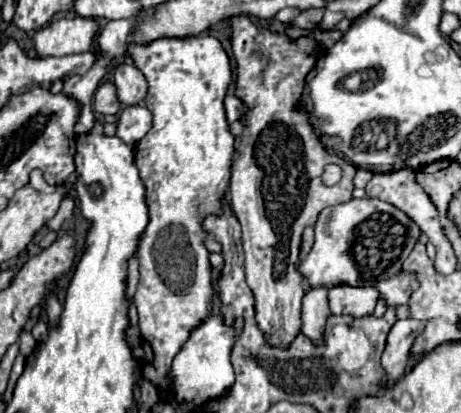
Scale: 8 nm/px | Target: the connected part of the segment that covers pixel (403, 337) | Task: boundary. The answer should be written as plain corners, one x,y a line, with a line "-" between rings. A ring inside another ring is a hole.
398,320
386,340
386,350
382,354
382,366
386,370
388,384
394,384
400,376
404,376
410,362
410,348
424,330
424,320

